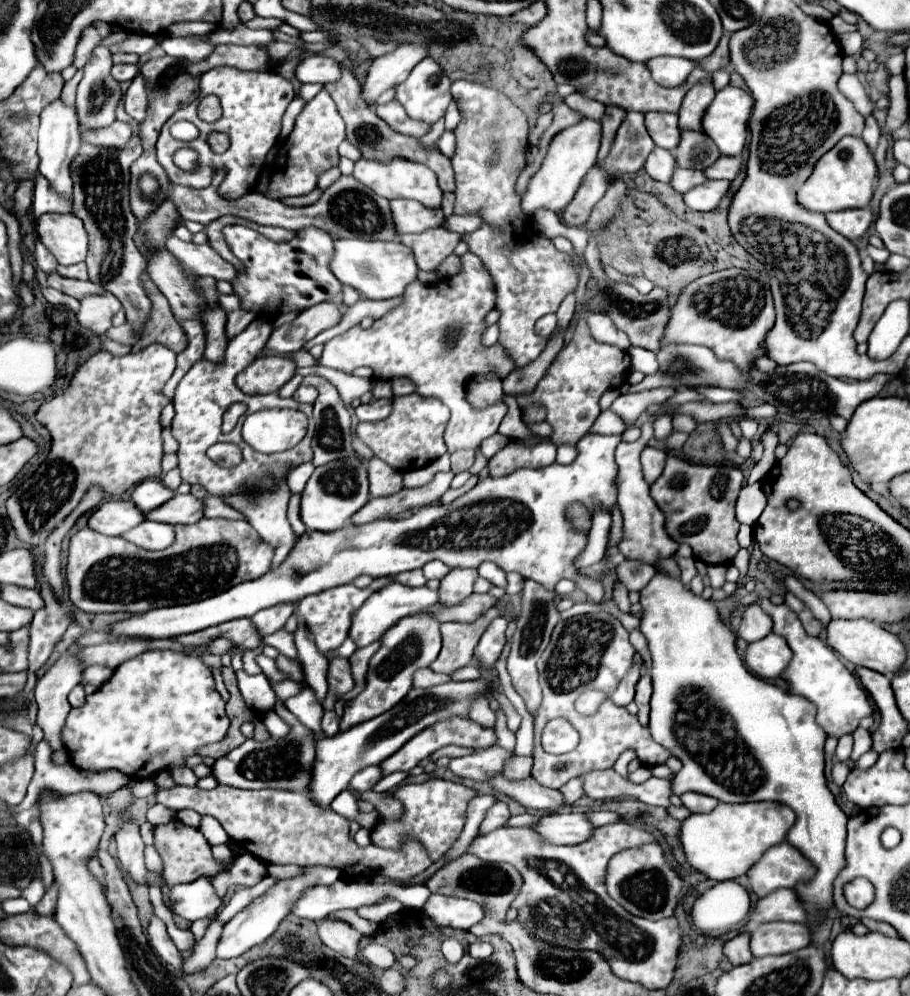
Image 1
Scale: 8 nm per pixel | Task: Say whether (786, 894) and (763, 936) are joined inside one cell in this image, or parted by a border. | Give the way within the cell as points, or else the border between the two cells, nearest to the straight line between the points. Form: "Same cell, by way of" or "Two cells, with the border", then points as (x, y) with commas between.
Two cells, with the border (756, 925), (777, 921), (807, 924)

